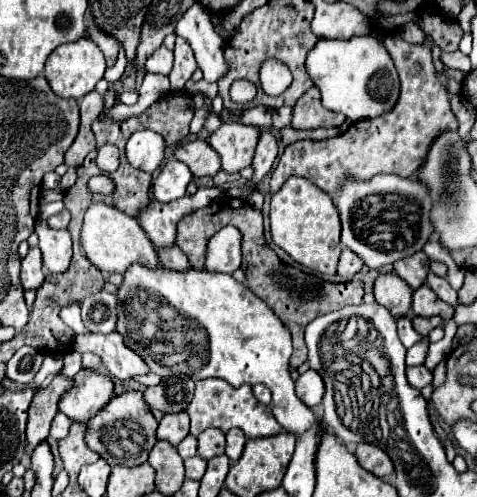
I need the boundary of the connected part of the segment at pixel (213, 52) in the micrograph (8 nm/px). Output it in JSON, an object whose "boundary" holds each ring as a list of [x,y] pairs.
{"boundary":[[[196,2],[190,6],[176,26],[176,34],[182,36],[194,50],[198,68],[202,70],[203,79],[213,83],[226,74],[228,66],[224,62],[224,40],[216,34],[212,24],[212,14]]]}

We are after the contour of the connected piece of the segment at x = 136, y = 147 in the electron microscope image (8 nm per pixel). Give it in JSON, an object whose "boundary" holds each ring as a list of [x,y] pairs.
{"boundary":[[[152,130],[134,132],[126,144],[128,162],[144,172],[154,172],[164,160],[164,138]]]}

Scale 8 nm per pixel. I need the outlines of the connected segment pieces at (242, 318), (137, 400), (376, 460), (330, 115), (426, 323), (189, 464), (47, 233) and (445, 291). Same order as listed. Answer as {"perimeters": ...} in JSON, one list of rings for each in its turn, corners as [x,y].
{"perimeters":[[[[132,264],[124,274],[124,284],[118,288],[120,298],[120,320],[116,330],[124,334],[124,342],[132,348],[158,376],[178,376],[178,378],[222,378],[234,388],[242,384],[264,384],[272,390],[272,414],[280,426],[300,438],[304,430],[316,428],[318,414],[308,408],[294,392],[294,380],[290,376],[290,356],[292,338],[290,330],[276,318],[276,314],[256,298],[244,284],[236,282],[228,274],[188,270],[172,272],[166,268],[146,268]]],[[[128,390],[120,396],[114,396],[100,414],[90,418],[86,424],[86,444],[100,454],[110,466],[134,467],[140,466],[148,460],[152,446],[156,444],[156,418],[152,416],[150,408],[146,406],[142,392]]],[[[360,444],[356,448],[356,458],[358,458],[358,464],[372,472],[374,476],[378,478],[390,478],[394,474],[394,466],[392,466],[392,460],[388,458],[388,454],[384,450],[380,450],[378,446],[372,446],[372,444]]],[[[310,88],[294,106],[292,128],[296,130],[312,130],[312,128],[330,128],[342,126],[346,118],[342,114],[330,112],[320,104],[320,92]]],[[[414,316],[412,318],[412,324],[414,324],[414,330],[418,332],[418,334],[428,334],[432,328],[434,328],[434,322],[430,320],[430,318],[422,318],[422,316]]],[[[192,456],[184,460],[184,466],[186,466],[186,478],[190,480],[200,480],[206,472],[206,460],[200,456]]],[[[36,222],[38,234],[38,247],[42,250],[44,268],[50,274],[64,272],[70,266],[72,258],[72,240],[68,230],[52,230],[46,222]]],[[[428,274],[426,276],[426,284],[438,294],[438,298],[440,300],[444,300],[446,304],[452,304],[452,306],[456,306],[458,304],[458,296],[456,296],[456,290],[446,282],[446,278],[440,278],[440,276],[436,276],[436,274]]]]}

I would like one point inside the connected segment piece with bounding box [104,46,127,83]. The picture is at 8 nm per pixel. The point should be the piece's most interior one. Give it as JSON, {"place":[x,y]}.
{"place":[113,73]}

